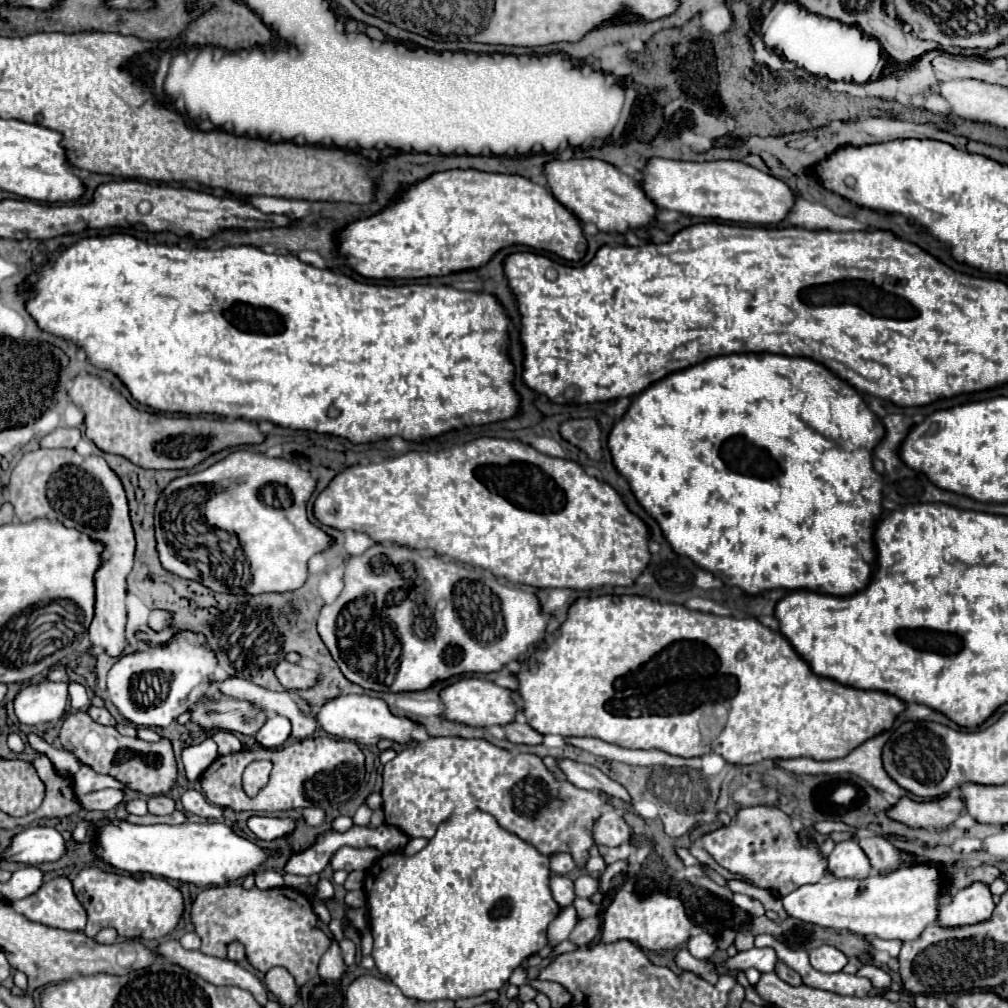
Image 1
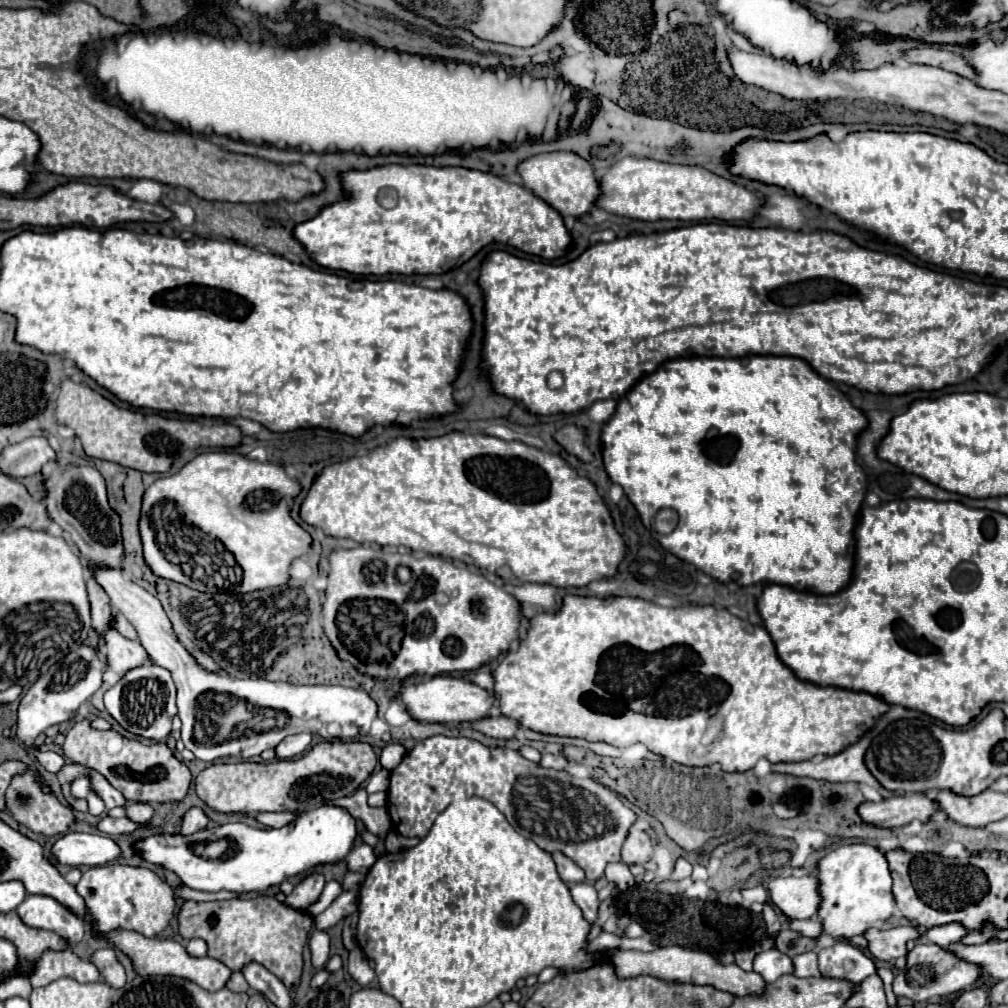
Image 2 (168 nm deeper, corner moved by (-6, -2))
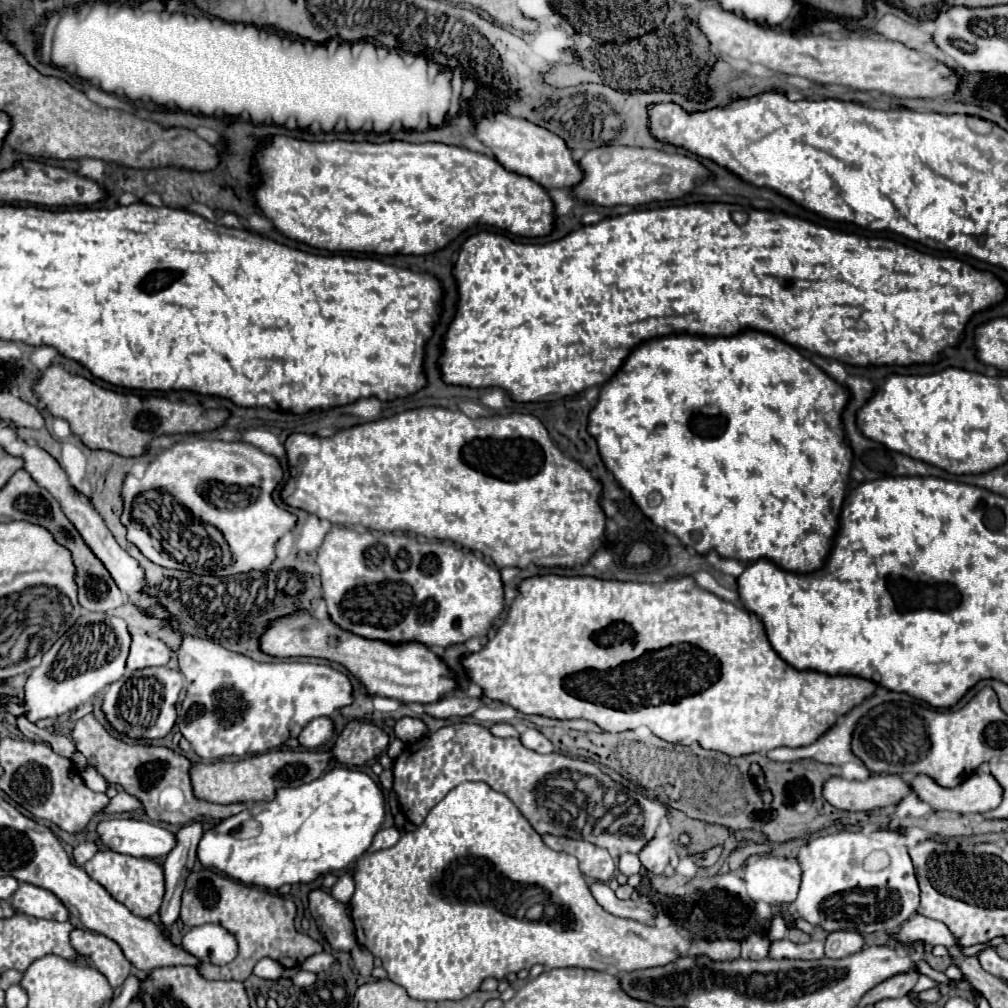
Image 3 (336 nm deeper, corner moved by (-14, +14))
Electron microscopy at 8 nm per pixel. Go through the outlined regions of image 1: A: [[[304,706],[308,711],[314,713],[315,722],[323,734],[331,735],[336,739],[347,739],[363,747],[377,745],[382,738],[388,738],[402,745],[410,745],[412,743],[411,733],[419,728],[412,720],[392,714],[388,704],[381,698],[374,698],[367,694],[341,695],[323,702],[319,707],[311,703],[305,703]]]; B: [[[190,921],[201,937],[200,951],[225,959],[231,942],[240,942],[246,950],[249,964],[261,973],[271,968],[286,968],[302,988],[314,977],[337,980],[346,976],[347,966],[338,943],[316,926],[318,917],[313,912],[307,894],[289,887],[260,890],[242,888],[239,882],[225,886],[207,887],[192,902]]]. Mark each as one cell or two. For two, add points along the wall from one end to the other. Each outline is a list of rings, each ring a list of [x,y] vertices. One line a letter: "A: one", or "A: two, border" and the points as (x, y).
A: one
B: two, border (333, 942), (317, 963), (317, 975)

